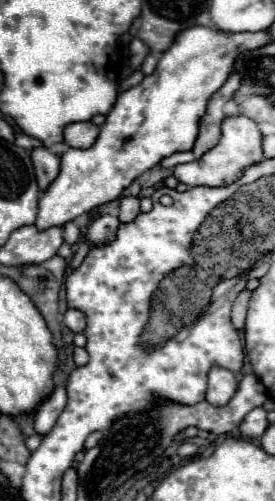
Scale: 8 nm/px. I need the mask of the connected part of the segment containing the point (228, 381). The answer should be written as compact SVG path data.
M213 366L209 370L209 388L207 388L207 402L215 404L215 406L225 406L231 396L237 392L237 378L235 372L221 368L221 366Z

